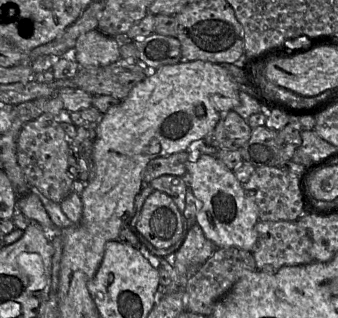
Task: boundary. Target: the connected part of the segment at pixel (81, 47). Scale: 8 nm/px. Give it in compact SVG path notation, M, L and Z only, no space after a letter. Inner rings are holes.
M97 29L82 34L73 49L63 54L67 60L76 60L80 67L99 67L116 62L120 57L118 38L102 34Z

